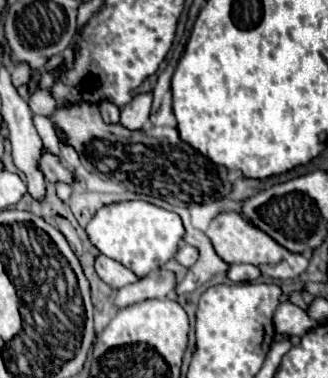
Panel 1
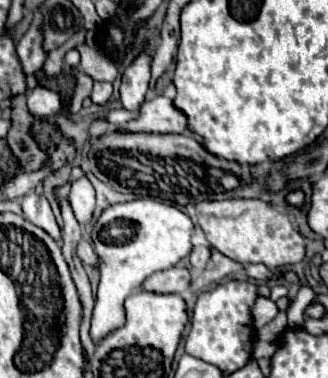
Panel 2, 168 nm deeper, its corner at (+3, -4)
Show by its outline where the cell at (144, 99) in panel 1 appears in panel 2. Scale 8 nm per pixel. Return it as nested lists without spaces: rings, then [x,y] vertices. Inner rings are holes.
[[[142,53],[124,71],[122,85],[120,85],[120,97],[122,97],[122,105],[126,111],[140,111],[142,103],[146,101],[148,85],[150,85],[150,63],[152,59]]]

